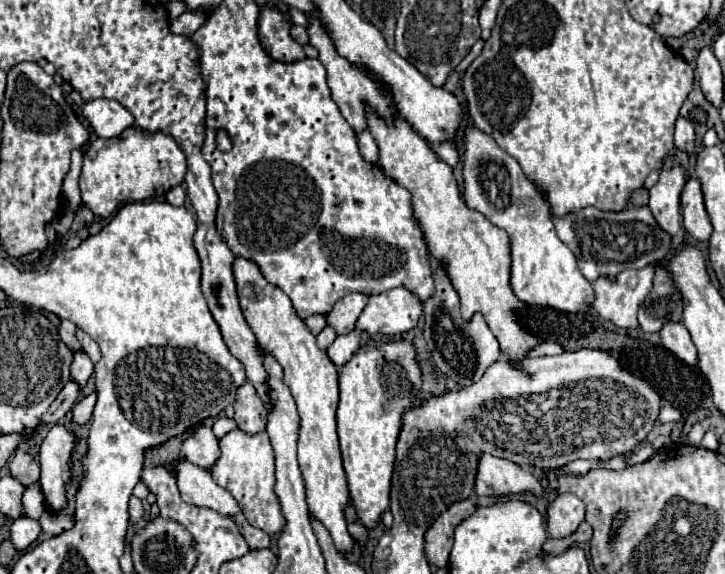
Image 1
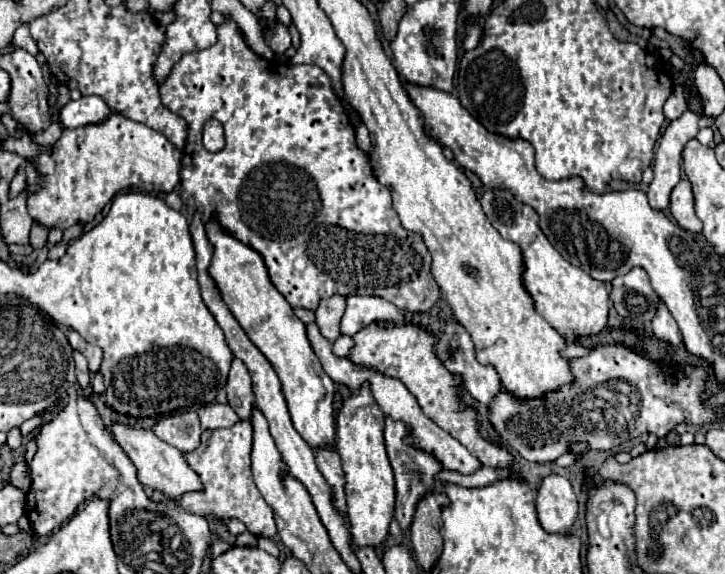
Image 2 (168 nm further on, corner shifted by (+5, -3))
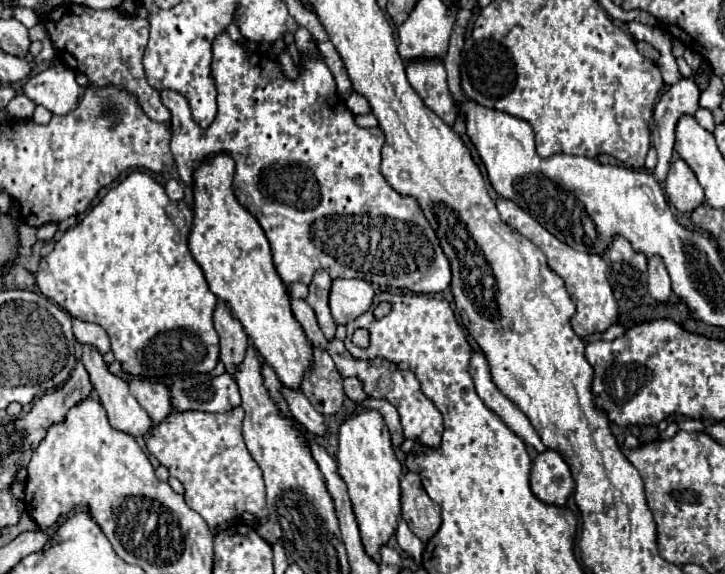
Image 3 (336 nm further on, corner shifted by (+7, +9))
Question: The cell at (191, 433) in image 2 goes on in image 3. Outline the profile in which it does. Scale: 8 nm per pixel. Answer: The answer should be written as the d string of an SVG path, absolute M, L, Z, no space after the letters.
M132 378L128 382L128 386L130 386L132 396L136 396L136 400L148 412L148 416L152 418L154 424L162 422L170 412L174 412L172 402L170 402L170 392L168 392L166 384L156 382L156 380Z

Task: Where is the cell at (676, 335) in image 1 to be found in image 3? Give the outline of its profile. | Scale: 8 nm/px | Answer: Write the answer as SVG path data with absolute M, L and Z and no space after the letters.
M660 256L648 258L648 284L650 284L650 296L656 300L668 300L672 288L670 288L670 276L664 268L664 262Z

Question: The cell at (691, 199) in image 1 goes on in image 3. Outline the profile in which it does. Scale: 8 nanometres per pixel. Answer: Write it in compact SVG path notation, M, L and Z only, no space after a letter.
M682 158L670 164L664 192L678 212L692 212L694 208L704 204L704 190L700 188L700 182L696 180L692 168Z

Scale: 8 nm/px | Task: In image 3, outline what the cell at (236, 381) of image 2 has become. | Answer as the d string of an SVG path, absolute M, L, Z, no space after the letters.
M218 300L214 308L214 328L220 336L220 360L226 364L226 372L234 374L236 366L244 360L248 348L248 336L240 320L232 316L230 306L222 300Z

